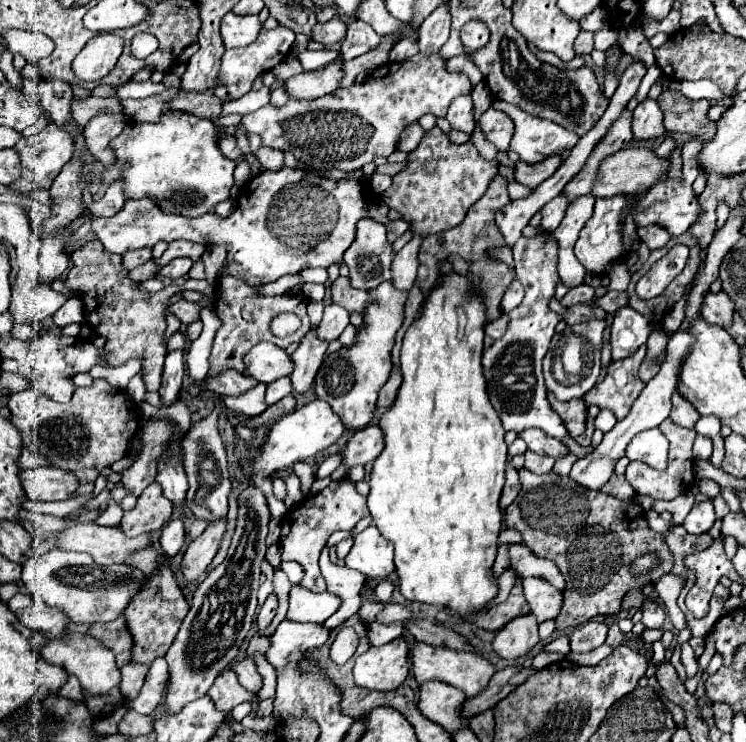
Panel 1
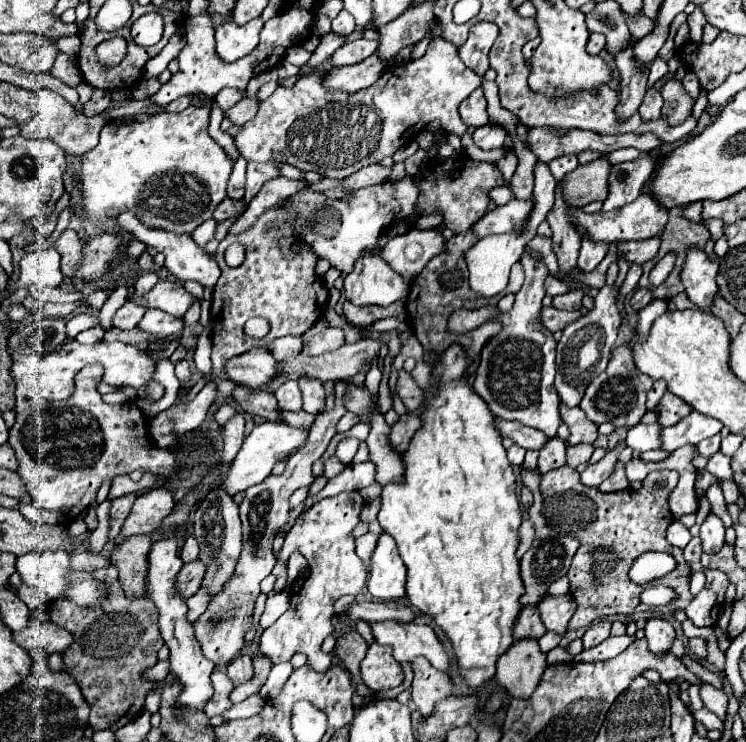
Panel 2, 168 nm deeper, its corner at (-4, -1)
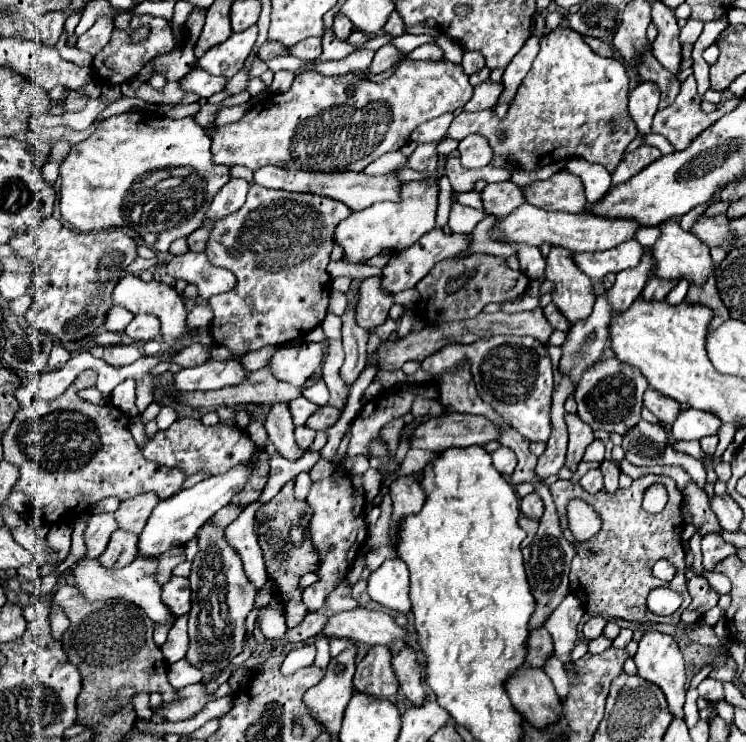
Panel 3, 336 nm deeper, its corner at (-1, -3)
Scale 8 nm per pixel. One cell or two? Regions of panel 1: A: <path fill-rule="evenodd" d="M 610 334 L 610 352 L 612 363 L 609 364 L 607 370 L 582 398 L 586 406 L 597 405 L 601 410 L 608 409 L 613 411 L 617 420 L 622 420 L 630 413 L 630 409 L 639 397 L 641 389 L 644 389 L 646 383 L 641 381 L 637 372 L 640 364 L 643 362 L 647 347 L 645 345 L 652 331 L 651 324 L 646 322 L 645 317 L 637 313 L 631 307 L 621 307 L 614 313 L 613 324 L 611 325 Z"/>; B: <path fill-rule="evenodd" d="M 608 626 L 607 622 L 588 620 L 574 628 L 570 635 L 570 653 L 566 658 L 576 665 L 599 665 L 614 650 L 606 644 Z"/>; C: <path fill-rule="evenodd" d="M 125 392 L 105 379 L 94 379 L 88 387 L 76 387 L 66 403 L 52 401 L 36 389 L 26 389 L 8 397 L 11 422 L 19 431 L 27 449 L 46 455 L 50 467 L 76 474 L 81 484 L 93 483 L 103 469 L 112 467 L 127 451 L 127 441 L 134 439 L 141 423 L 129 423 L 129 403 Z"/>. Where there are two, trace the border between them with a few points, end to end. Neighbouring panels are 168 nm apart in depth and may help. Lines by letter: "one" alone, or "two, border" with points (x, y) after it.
A: two, border (644, 344), (641, 344), (629, 356), (612, 361)
B: two, border (605, 644), (601, 644), (588, 651), (570, 653)
C: one

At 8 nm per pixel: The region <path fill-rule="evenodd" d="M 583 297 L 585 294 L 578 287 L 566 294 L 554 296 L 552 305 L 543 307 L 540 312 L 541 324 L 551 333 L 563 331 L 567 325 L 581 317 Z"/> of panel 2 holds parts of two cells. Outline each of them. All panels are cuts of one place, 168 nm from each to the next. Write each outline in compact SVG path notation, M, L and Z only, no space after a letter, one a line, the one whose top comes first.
M577 287L566 294L554 296L552 305L557 308L557 310L583 310L581 305L583 297L585 297L583 290Z
M553 305L543 307L540 312L541 324L545 326L548 332L554 333L558 330L564 330L567 325L575 322L582 315L582 310L557 310Z

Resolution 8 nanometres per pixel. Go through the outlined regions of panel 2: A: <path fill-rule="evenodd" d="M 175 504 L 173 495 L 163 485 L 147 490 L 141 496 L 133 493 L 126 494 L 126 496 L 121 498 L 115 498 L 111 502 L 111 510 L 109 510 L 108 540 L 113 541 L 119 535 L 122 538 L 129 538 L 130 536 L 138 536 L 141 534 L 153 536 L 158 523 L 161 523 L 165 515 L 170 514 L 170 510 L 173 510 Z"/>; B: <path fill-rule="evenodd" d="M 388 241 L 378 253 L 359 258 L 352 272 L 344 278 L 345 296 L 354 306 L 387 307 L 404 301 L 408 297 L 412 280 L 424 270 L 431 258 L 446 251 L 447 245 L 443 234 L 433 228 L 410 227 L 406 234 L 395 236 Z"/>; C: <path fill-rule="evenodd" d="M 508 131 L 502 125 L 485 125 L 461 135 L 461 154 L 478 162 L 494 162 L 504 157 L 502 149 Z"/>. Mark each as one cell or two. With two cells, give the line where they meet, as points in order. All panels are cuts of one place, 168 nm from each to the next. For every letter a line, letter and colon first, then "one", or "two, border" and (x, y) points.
A: two, border (138, 497), (132, 502), (130, 510), (122, 522), (120, 534)
B: two, border (379, 252), (381, 258), (409, 283)
C: two, border (471, 130), (473, 143), (483, 150), (501, 148)

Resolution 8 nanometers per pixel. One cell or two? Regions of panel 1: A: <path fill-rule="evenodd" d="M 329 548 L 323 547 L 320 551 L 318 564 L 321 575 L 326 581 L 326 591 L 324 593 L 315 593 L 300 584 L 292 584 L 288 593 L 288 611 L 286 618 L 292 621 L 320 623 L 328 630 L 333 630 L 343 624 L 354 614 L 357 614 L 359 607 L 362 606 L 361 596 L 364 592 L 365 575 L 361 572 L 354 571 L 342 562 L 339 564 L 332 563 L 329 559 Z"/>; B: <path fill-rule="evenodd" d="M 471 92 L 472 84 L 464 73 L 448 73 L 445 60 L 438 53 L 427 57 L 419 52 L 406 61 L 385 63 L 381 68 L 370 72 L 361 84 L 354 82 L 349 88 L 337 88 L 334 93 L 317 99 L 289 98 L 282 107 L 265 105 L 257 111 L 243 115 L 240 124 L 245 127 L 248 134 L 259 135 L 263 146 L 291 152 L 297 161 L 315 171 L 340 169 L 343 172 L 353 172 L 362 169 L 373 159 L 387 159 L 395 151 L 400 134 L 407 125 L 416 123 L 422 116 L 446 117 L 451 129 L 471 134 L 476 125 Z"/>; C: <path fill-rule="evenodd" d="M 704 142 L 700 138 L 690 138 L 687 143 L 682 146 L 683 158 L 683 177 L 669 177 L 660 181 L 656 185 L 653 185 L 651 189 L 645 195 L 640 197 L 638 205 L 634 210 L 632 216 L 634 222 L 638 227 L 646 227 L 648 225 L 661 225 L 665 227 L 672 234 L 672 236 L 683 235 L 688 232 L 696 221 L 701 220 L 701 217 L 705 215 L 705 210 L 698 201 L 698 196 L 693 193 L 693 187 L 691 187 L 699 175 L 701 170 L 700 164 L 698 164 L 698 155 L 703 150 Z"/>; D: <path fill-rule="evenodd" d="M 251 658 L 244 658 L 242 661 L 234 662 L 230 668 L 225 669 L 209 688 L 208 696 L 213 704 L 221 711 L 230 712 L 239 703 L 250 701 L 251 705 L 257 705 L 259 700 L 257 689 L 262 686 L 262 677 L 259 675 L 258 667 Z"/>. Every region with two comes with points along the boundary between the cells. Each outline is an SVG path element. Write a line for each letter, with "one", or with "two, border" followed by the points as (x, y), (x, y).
A: two, border (326, 589), (337, 598), (339, 604), (322, 624)
B: two, border (470, 94), (460, 94), (457, 96), (448, 105), (446, 116)
C: one
D: two, border (230, 667), (236, 673), (237, 679), (242, 686), (256, 690)

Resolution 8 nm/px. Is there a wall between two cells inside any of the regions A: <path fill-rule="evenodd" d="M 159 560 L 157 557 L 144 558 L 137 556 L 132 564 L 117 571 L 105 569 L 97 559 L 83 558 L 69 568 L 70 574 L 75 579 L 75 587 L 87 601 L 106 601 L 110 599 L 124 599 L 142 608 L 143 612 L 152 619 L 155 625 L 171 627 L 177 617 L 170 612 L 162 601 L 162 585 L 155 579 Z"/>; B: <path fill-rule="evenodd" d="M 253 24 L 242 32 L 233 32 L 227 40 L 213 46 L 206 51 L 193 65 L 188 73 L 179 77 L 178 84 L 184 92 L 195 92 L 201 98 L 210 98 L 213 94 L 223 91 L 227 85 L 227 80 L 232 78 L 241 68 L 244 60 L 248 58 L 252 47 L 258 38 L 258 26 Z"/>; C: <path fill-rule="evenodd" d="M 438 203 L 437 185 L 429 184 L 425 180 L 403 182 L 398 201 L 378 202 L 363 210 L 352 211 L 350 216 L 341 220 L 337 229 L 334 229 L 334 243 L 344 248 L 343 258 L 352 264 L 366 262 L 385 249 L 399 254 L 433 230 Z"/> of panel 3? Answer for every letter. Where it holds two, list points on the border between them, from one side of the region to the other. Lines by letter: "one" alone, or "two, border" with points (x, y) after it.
A: one
B: two, border (195, 62), (210, 73), (223, 75), (227, 79)
C: one

